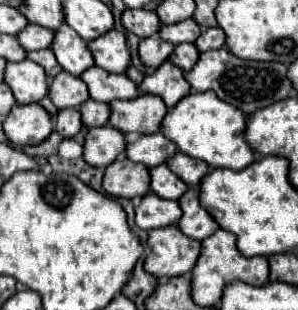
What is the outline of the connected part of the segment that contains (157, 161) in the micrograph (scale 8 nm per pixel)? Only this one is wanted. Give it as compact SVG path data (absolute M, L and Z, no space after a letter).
M153 133L139 137L135 143L129 143L125 153L133 163L143 163L151 169L165 163L175 153L175 143L165 139L161 133Z

